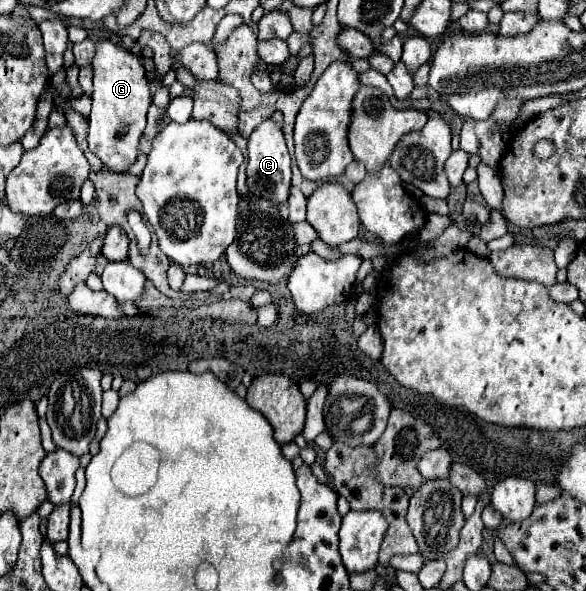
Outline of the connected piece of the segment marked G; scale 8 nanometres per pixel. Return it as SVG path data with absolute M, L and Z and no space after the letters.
M99 40L95 44L93 58L93 108L89 114L89 148L113 174L123 174L135 164L139 156L139 140L145 130L145 116L151 106L151 92L147 86L147 74L141 58L113 44L111 40Z

